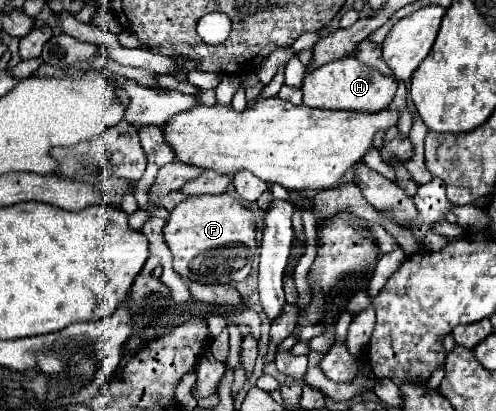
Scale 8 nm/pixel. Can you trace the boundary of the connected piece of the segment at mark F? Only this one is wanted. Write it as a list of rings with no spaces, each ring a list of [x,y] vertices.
[[[229,194],[185,198],[171,210],[163,236],[173,254],[175,272],[201,284],[229,284],[247,278],[257,252],[255,214]]]

